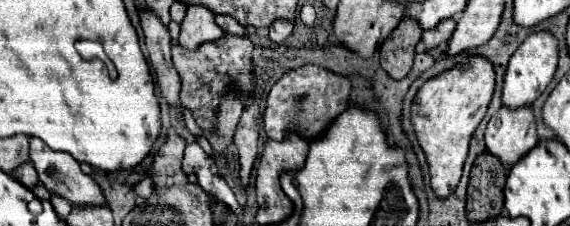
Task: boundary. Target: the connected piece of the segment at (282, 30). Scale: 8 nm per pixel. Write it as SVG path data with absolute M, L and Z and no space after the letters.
M274 22L274 26L270 26L270 40L274 44L284 44L292 34L292 24L290 22Z

